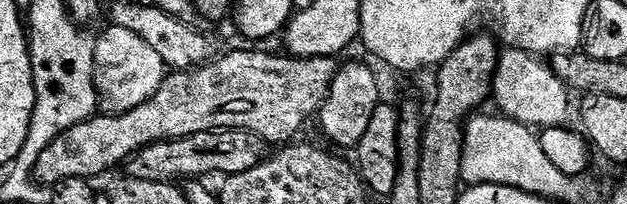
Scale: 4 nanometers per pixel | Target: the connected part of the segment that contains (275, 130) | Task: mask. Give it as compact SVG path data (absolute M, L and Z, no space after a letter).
M234 48L223 58L207 60L189 72L167 73L157 92L140 108L132 108L127 114L102 112L68 128L40 152L34 177L47 188L69 178L98 180L101 174L117 166L119 169L126 159L152 144L212 128L251 130L267 144L293 143L302 125L322 109L339 63L333 57L281 58L254 49Z

